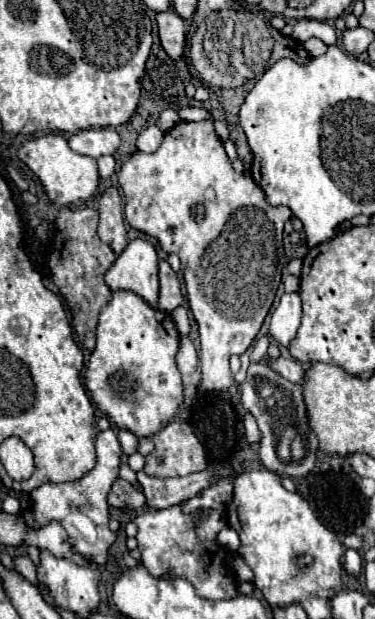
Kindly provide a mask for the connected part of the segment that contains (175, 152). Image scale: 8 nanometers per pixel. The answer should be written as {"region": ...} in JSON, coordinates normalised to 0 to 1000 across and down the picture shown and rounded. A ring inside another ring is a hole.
{"region":[[[483,195],[472,199],[435,225],[424,244],[413,244],[408,250],[381,250],[376,244],[360,244],[339,263],[328,263],[323,276],[317,276],[317,299],[333,312],[333,351],[339,351],[339,360],[360,370],[360,373],[381,373],[387,380],[408,383],[424,399],[440,405],[440,409],[472,409],[477,418],[483,418],[483,428],[488,428],[488,447],[493,447],[493,464],[499,464],[499,483],[504,483],[504,493],[509,493],[509,502],[520,509],[520,519],[531,525],[531,554],[536,554],[536,599],[541,599],[541,616],[536,616],[536,625],[531,632],[536,635],[595,635],[605,632],[605,625],[616,622],[621,616],[621,603],[611,596],[611,577],[616,574],[643,574],[659,567],[659,561],[675,554],[680,541],[691,538],[723,493],[728,493],[728,483],[733,483],[733,470],[749,457],[749,435],[760,428],[760,412],[755,412],[755,378],[757,363],[776,354],[779,342],[765,334],[723,334],[712,325],[707,325],[707,312],[696,309],[696,302],[675,292],[669,284],[640,281],[616,270],[616,260],[595,241],[595,231],[589,225],[579,221],[573,208],[568,208],[568,195],[531,195],[531,199],[499,199],[499,195]]]}

